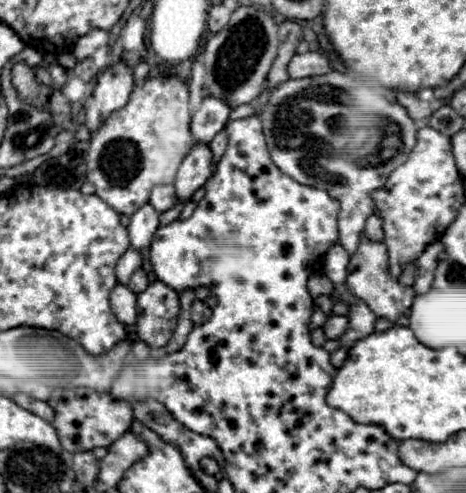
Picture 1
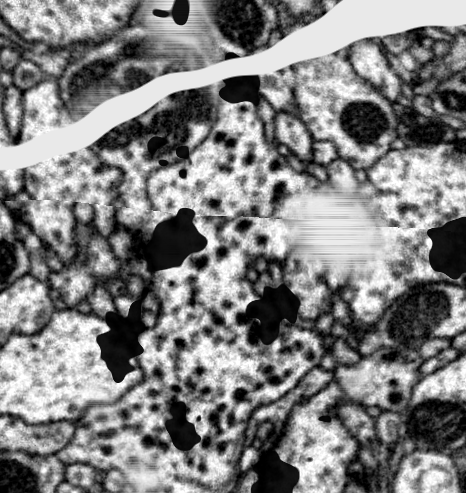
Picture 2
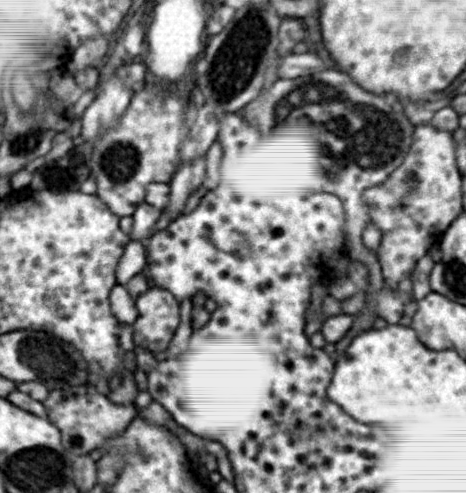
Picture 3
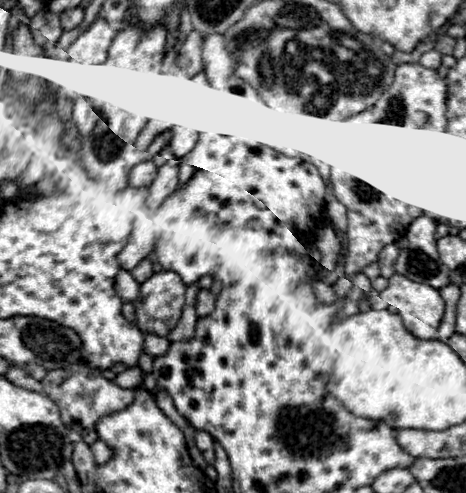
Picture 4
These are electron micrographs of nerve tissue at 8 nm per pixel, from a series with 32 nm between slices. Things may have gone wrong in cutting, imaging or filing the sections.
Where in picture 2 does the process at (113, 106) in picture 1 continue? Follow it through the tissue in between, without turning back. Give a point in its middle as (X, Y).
(366, 58)

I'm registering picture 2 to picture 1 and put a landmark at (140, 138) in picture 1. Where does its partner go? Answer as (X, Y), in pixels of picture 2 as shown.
(342, 101)

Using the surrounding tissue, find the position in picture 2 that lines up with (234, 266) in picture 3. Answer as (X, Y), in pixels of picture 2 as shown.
(224, 235)

